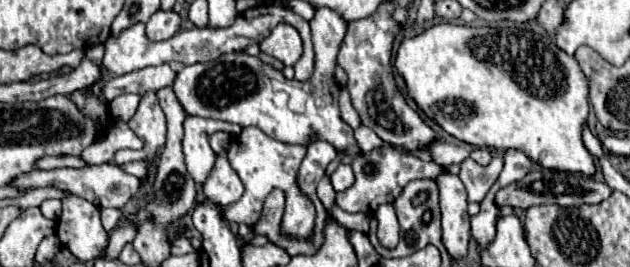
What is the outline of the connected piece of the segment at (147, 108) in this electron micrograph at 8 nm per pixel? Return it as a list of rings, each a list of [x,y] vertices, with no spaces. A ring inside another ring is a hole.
[[[154,92],[142,96],[138,110],[128,124],[132,132],[144,142],[144,146],[140,150],[118,150],[114,162],[126,164],[132,160],[144,160],[148,166],[152,166],[158,150],[164,146],[166,140],[166,118],[156,102]]]

